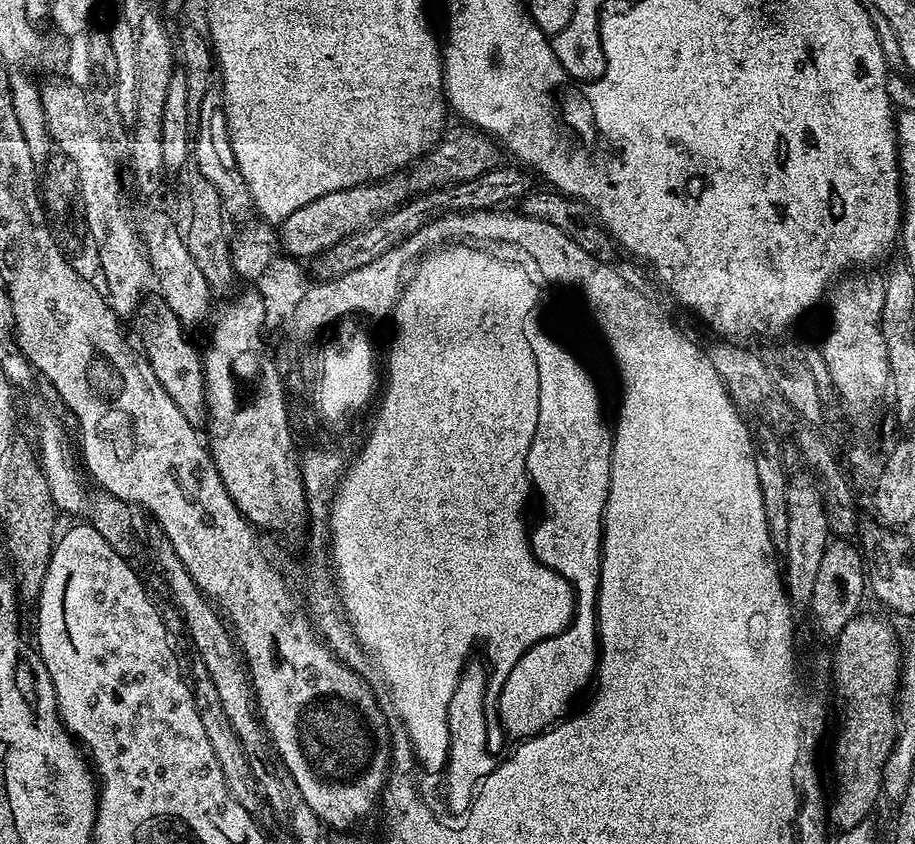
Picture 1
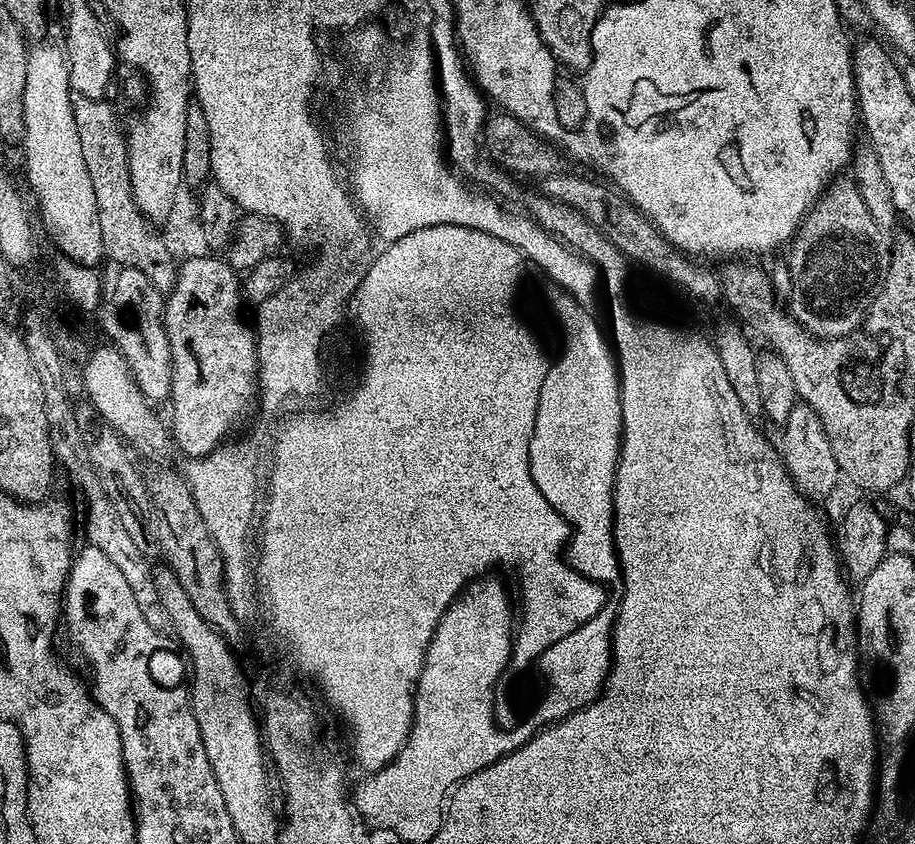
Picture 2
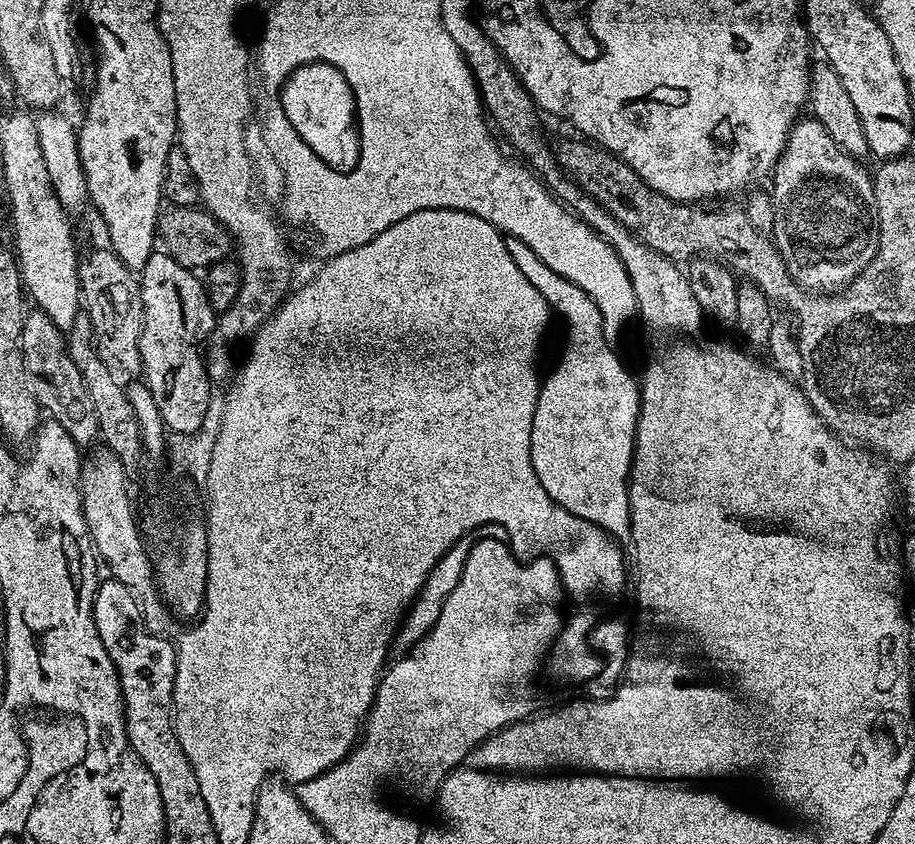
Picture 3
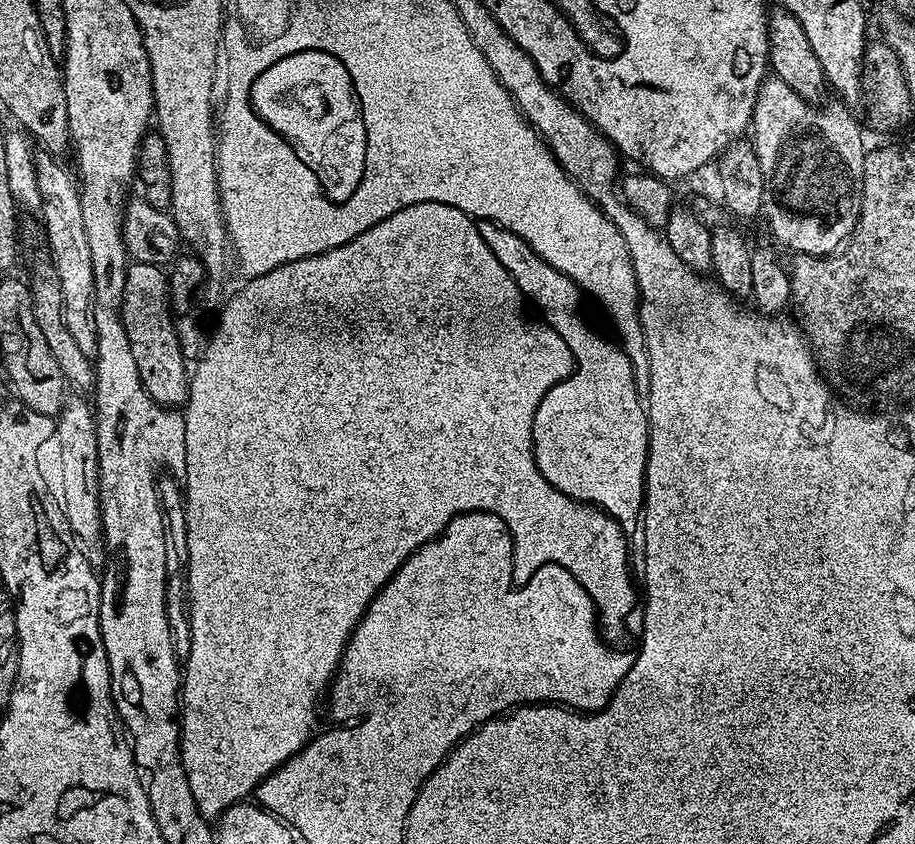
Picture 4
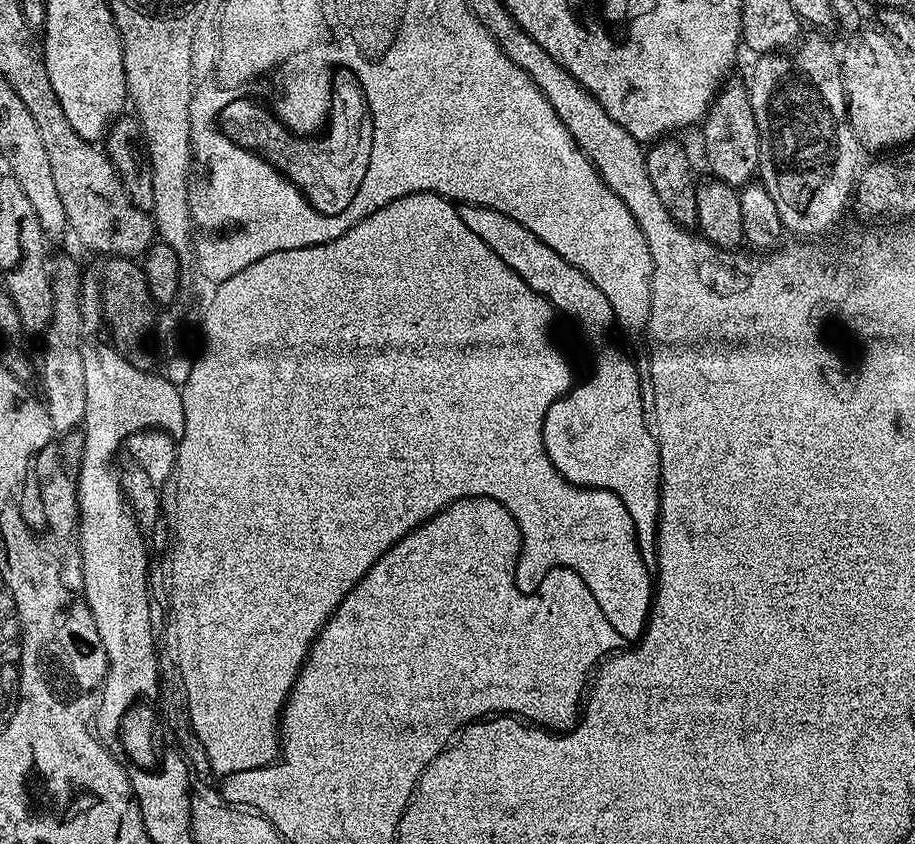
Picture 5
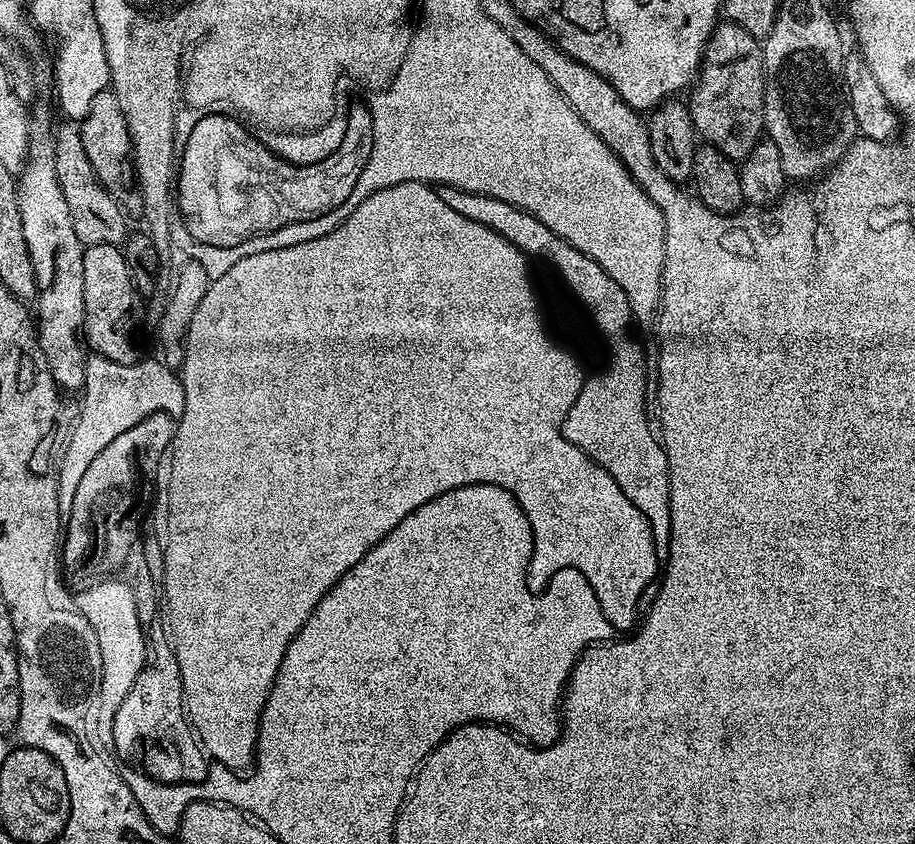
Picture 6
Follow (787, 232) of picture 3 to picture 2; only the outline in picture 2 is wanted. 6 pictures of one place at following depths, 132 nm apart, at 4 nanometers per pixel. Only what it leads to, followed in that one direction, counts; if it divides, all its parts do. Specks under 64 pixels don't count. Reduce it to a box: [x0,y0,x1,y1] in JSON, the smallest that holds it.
[786,178,889,340]

